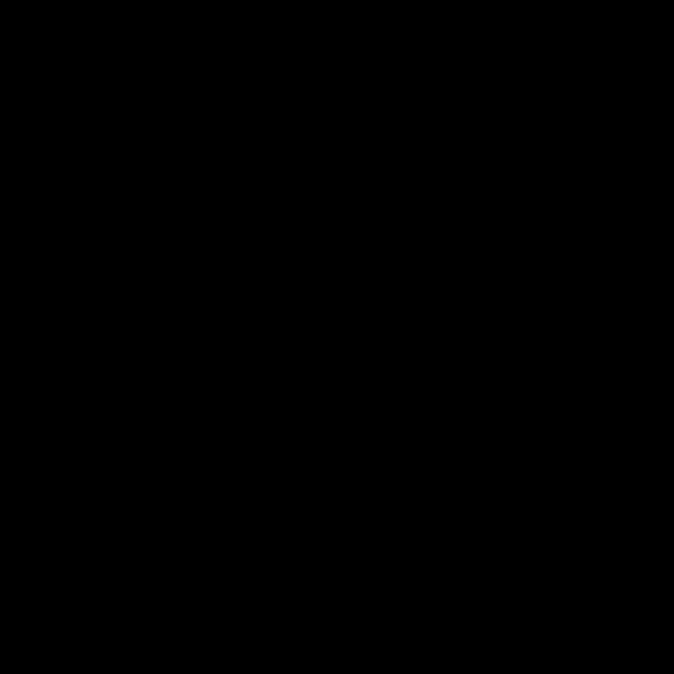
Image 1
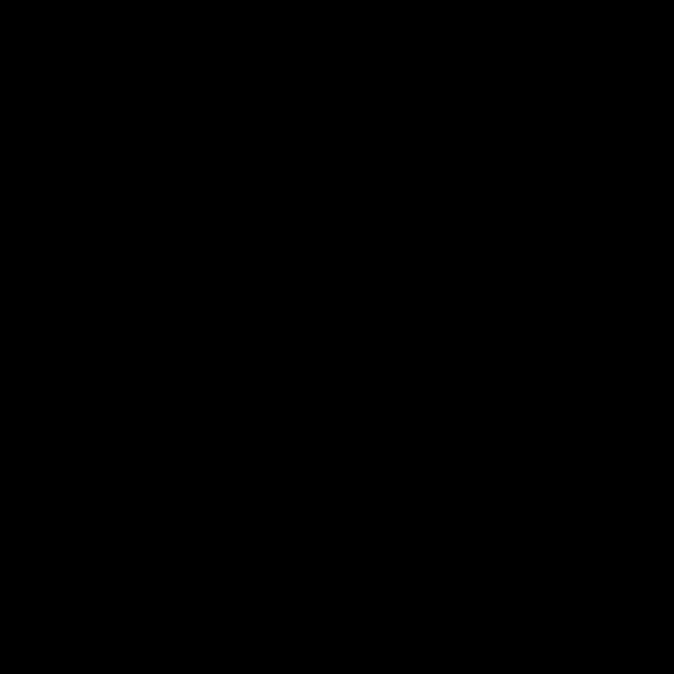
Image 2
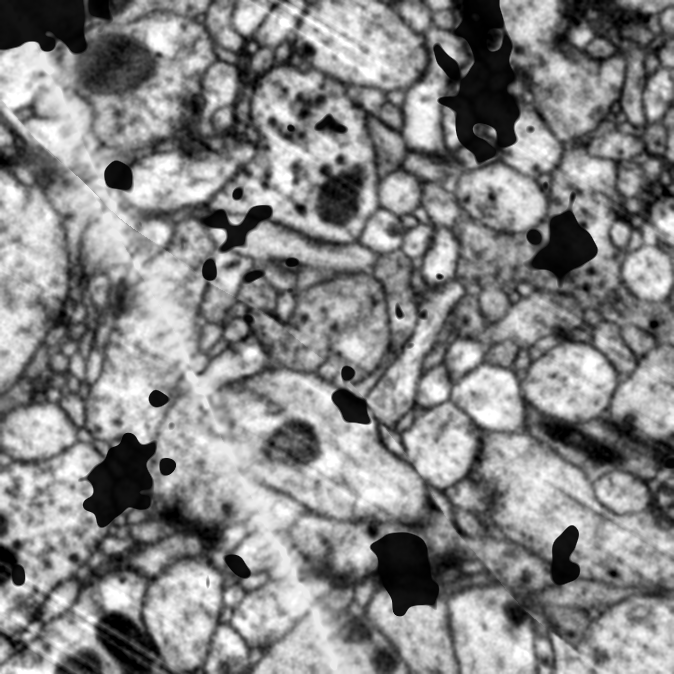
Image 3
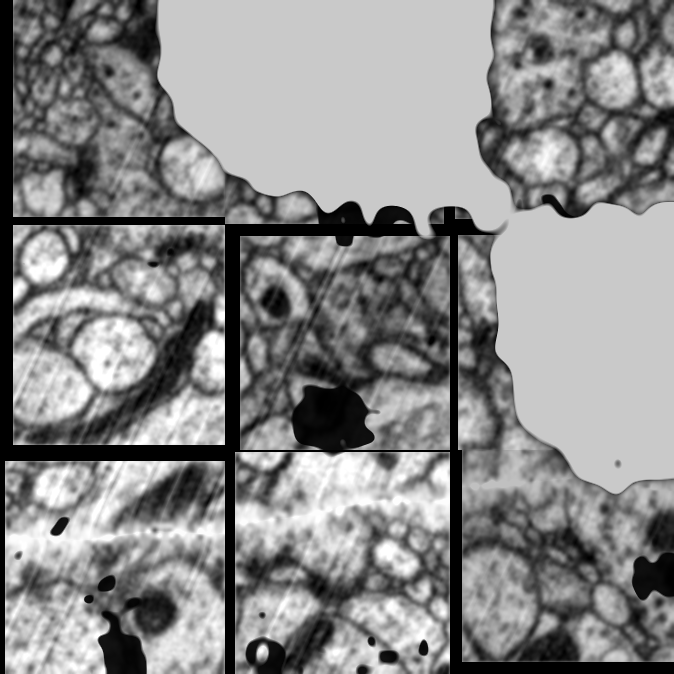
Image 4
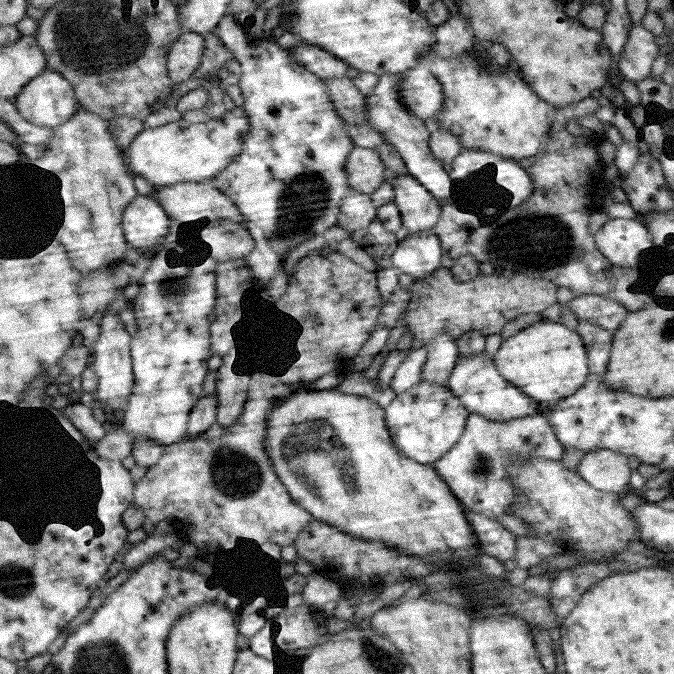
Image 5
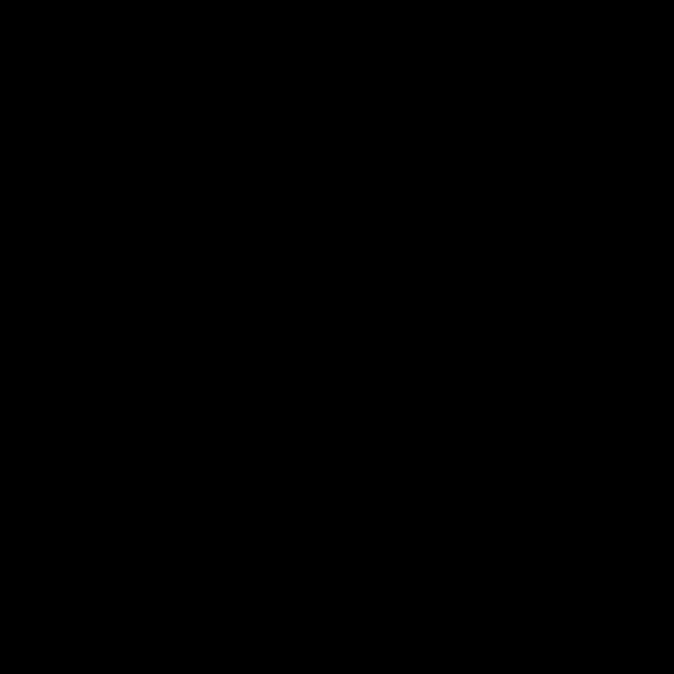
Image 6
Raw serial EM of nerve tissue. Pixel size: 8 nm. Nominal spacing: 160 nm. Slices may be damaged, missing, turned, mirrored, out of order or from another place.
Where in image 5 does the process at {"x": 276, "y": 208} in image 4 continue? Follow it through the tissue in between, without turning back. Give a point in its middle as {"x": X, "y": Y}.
{"x": 357, "y": 211}

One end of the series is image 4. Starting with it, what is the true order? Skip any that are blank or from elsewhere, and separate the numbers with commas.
4, 3, 5

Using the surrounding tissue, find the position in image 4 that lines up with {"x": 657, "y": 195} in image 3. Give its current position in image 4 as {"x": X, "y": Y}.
{"x": 38, "y": 165}

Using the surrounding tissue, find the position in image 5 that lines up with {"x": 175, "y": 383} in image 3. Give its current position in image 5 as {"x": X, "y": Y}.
{"x": 190, "y": 407}

